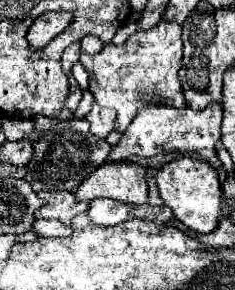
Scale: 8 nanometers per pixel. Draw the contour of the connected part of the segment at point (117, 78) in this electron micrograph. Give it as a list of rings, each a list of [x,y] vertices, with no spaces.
[[[162,18],[152,30],[136,30],[120,46],[106,44],[98,54],[80,54],[80,62],[86,70],[92,70],[92,94],[100,106],[114,108],[118,112],[116,130],[124,132],[136,112],[144,104],[172,104],[178,108],[186,106],[182,82],[178,78],[182,62],[182,28],[174,20]]]

